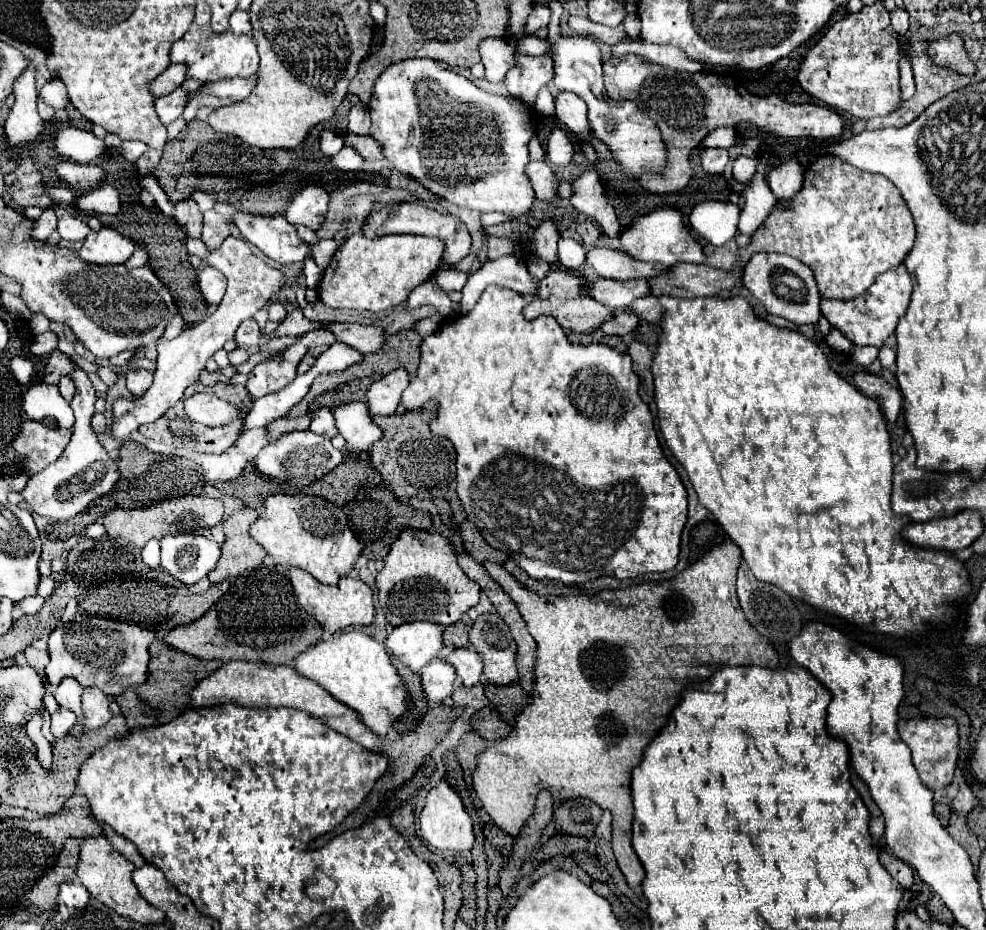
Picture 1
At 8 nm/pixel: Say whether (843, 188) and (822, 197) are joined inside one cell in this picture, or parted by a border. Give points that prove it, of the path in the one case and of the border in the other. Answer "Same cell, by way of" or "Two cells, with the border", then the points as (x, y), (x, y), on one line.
Same cell, by way of (834, 192)

